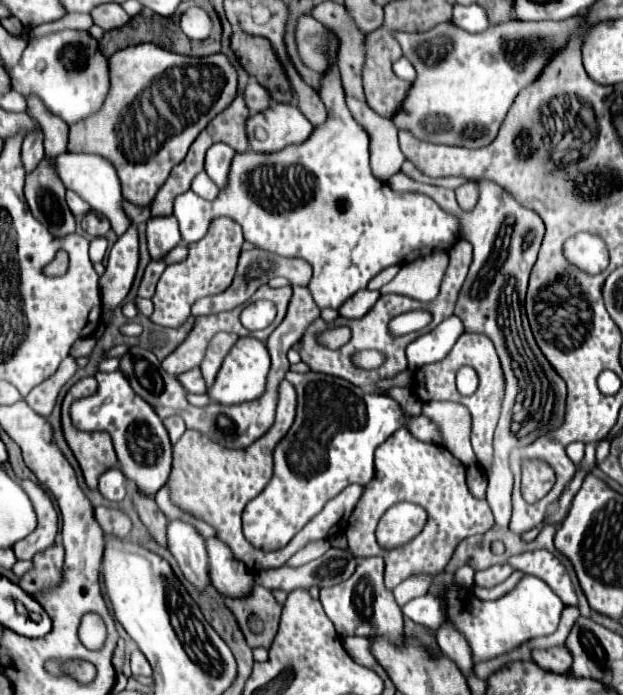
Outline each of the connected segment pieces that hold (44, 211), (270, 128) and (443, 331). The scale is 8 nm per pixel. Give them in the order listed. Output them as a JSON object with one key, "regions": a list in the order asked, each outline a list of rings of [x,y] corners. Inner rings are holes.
{"regions":[[[[42,161],[28,177],[24,185],[24,197],[32,215],[46,225],[54,237],[66,237],[76,233],[76,221],[64,199],[66,187],[52,173],[46,161]]],[[[272,105],[264,113],[256,113],[246,125],[250,149],[256,153],[276,153],[288,145],[304,143],[314,127],[296,105]]],[[[456,315],[448,317],[446,321],[442,321],[440,327],[422,335],[420,339],[412,341],[406,347],[408,367],[424,367],[424,365],[442,361],[450,353],[450,349],[454,347],[456,339],[462,333],[464,333],[464,325],[462,325],[460,317],[456,317]]]]}

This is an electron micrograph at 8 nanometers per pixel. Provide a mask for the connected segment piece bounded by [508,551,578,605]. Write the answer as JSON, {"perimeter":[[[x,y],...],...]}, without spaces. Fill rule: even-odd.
{"perimeter":[[[526,551],[518,553],[508,561],[514,569],[524,571],[526,575],[536,575],[542,581],[546,581],[556,595],[562,599],[564,605],[578,605],[578,595],[574,591],[572,579],[566,571],[566,567],[560,563],[560,559],[554,553],[548,551]]]}

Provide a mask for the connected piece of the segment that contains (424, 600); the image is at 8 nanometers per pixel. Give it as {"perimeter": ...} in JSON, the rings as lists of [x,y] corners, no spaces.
{"perimeter":[[[422,595],[422,597],[416,597],[412,599],[404,609],[402,613],[406,617],[410,617],[414,623],[420,623],[420,625],[426,625],[430,629],[438,627],[444,619],[444,609],[442,609],[442,601],[434,601],[432,595]]]}

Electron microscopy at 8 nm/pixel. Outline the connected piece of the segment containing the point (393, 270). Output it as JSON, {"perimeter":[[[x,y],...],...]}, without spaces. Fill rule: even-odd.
{"perimeter":[[[394,265],[394,267],[388,267],[388,269],[380,271],[380,273],[378,273],[378,275],[376,275],[376,277],[370,281],[368,289],[380,289],[380,287],[384,287],[386,283],[390,283],[390,281],[396,277],[398,269],[400,269],[400,265]]]}

